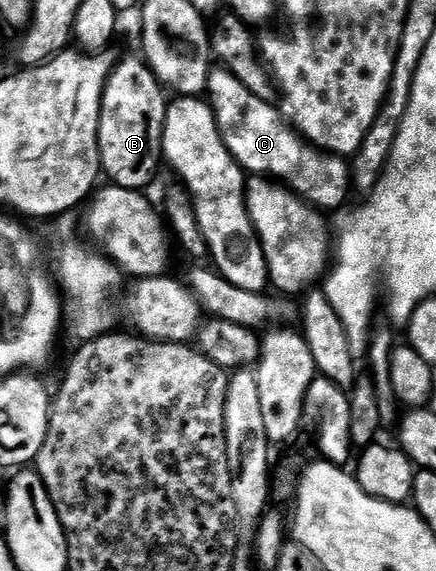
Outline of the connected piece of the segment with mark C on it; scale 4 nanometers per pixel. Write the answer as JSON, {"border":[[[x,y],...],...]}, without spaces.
{"border":[[[224,68],[210,69],[207,101],[213,107],[223,140],[242,170],[253,176],[280,180],[322,211],[337,210],[344,204],[351,183],[350,163],[342,155],[326,152],[306,141],[285,121],[285,115],[273,102],[255,96]]]}

